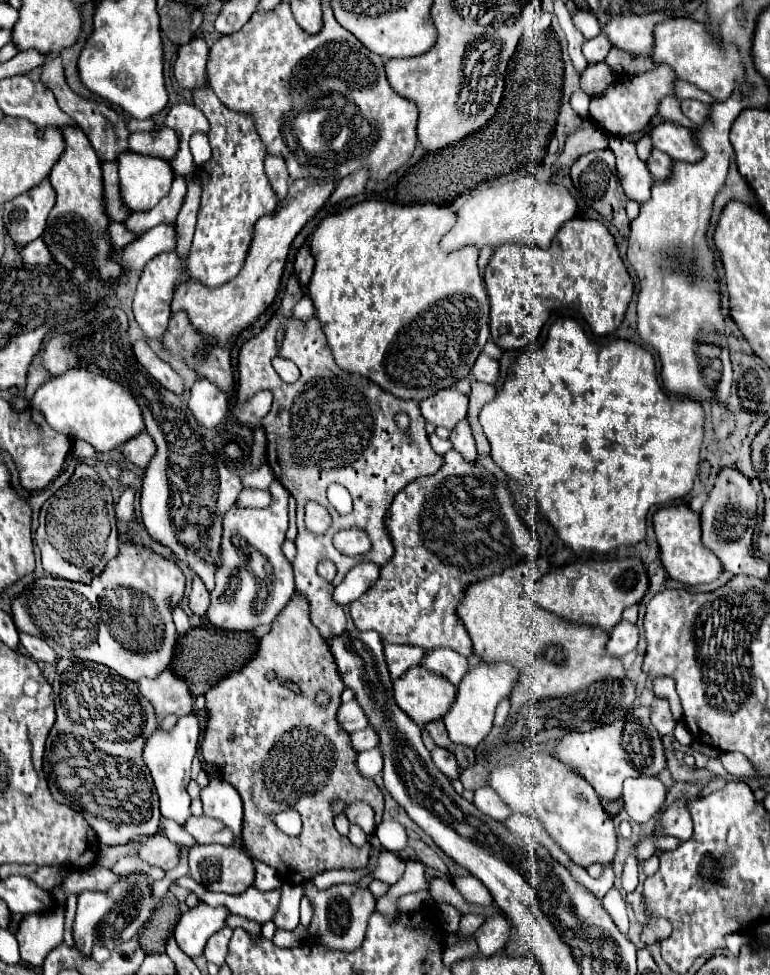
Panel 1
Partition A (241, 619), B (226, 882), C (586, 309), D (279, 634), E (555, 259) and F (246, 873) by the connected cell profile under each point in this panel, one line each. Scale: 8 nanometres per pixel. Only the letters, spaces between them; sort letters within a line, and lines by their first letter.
A
B F
C E
D

